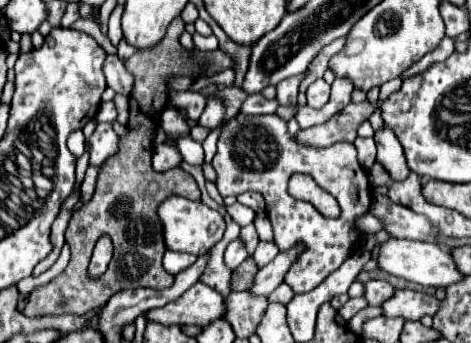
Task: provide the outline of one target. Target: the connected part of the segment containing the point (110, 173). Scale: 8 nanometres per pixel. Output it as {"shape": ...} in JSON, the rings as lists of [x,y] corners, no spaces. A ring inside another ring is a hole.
{"shape":[[[181,17],[173,19],[167,35],[159,45],[153,47],[153,51],[139,51],[133,57],[125,61],[125,69],[135,77],[131,95],[129,95],[129,119],[127,119],[127,135],[119,139],[117,153],[107,157],[101,165],[99,177],[97,177],[97,189],[93,199],[81,207],[81,211],[75,211],[65,241],[71,247],[71,261],[67,269],[55,277],[51,283],[43,287],[35,287],[31,291],[29,303],[25,307],[27,317],[43,317],[43,315],[85,315],[93,311],[95,307],[101,307],[109,301],[109,297],[119,289],[135,289],[135,287],[153,287],[153,289],[167,289],[173,285],[175,277],[163,269],[163,253],[165,237],[161,221],[157,219],[157,207],[163,203],[169,195],[181,195],[191,201],[199,201],[201,193],[197,189],[195,179],[185,173],[183,169],[169,169],[163,173],[157,173],[151,167],[151,155],[155,149],[155,131],[161,121],[161,113],[167,107],[169,101],[169,79],[187,75],[195,79],[193,75],[193,59],[201,55],[201,59],[213,59],[213,71],[203,77],[213,77],[225,69],[233,69],[235,61],[229,53],[215,49],[215,51],[187,51],[181,47],[179,37],[183,33],[183,21]],[[107,233],[113,239],[113,261],[107,269],[107,273],[91,281],[87,277],[87,263],[91,259],[95,241]]]}

